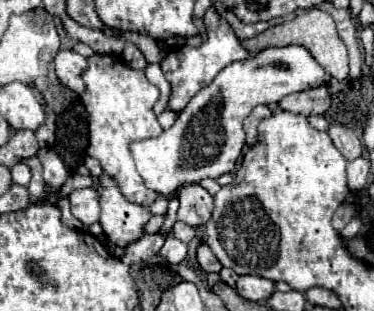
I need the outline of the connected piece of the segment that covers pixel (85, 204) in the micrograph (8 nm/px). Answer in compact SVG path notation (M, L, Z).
M75 189L71 191L69 201L71 201L71 213L83 225L91 225L99 219L99 203L95 189Z

